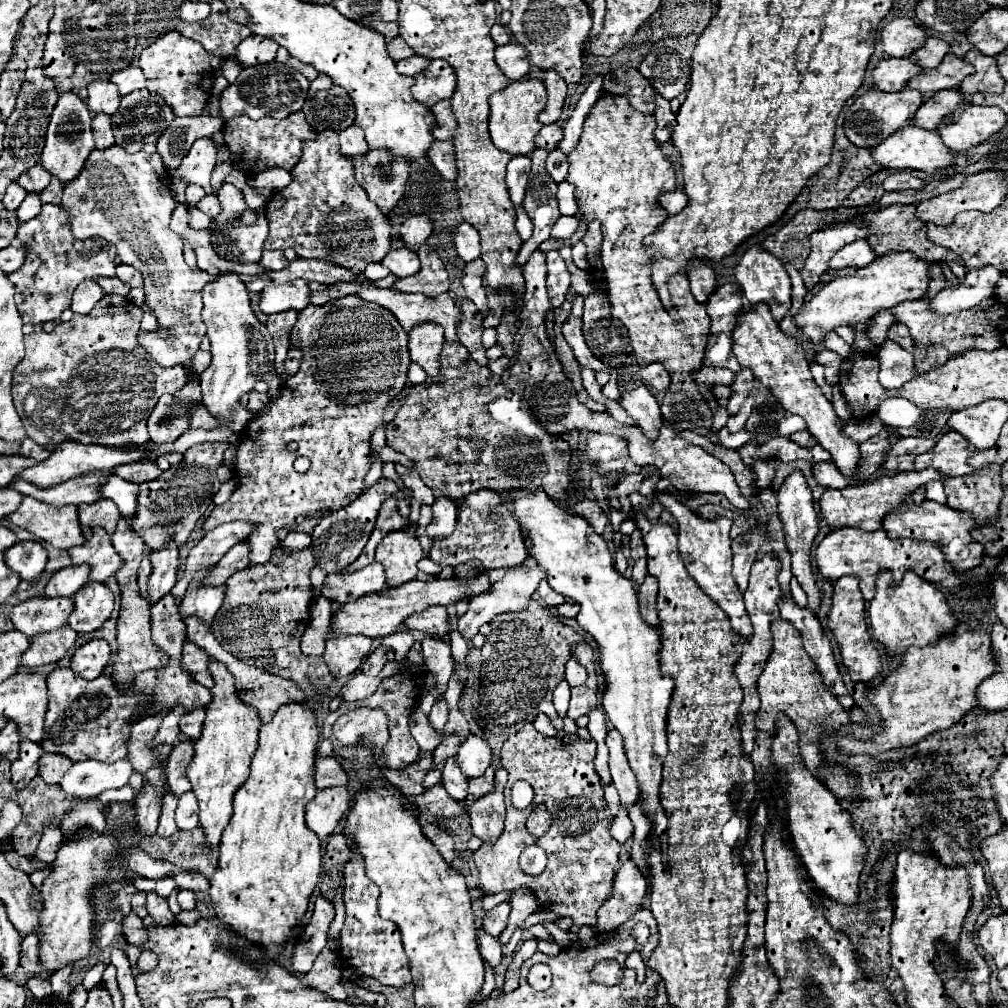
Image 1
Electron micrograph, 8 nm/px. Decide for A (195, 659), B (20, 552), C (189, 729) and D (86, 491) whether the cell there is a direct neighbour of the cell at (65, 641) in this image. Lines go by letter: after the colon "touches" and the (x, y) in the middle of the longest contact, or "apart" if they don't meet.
A: apart
B: apart
C: apart
D: apart

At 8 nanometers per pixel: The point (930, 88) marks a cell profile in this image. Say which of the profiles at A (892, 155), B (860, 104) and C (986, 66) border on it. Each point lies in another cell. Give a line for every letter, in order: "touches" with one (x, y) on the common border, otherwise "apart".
A: apart
B: touches (917, 90)
C: touches (968, 74)

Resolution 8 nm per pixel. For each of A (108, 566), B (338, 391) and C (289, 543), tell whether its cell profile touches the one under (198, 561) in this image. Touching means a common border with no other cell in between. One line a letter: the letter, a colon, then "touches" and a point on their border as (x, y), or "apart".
A: apart
B: touches (233, 521)
C: apart

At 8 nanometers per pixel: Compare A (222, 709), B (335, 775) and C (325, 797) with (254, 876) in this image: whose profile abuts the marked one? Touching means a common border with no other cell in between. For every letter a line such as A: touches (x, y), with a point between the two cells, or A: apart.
A: touches (240, 786)
B: touches (314, 773)
C: touches (305, 819)

